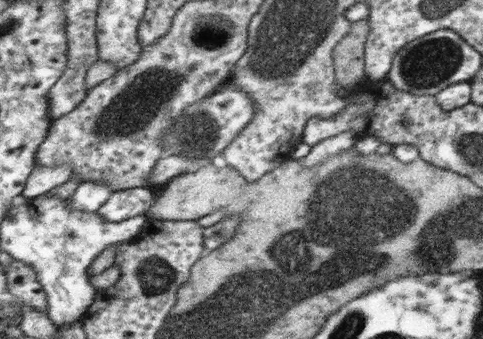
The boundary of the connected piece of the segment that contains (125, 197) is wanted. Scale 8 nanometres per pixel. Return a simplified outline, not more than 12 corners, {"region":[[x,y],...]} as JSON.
{"region":[[155,188],[122,190],[98,211],[109,222],[148,215]]}

